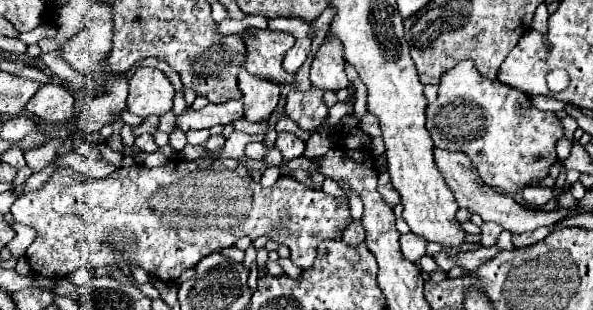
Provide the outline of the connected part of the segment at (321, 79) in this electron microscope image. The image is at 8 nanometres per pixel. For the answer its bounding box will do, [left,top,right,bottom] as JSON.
[310,39,350,91]

